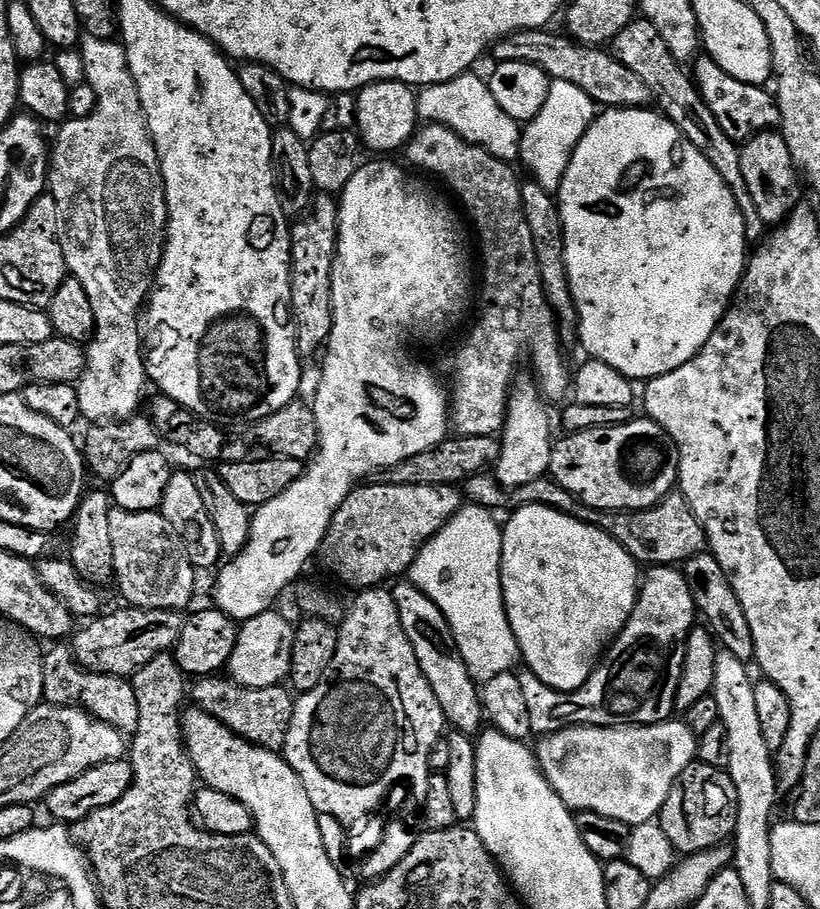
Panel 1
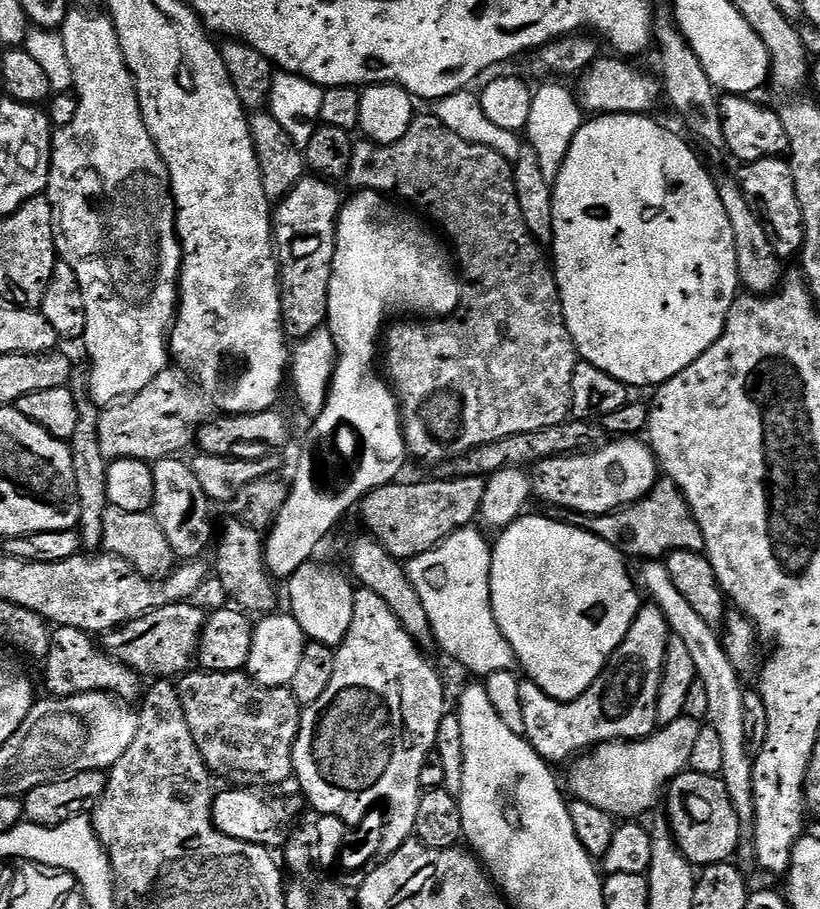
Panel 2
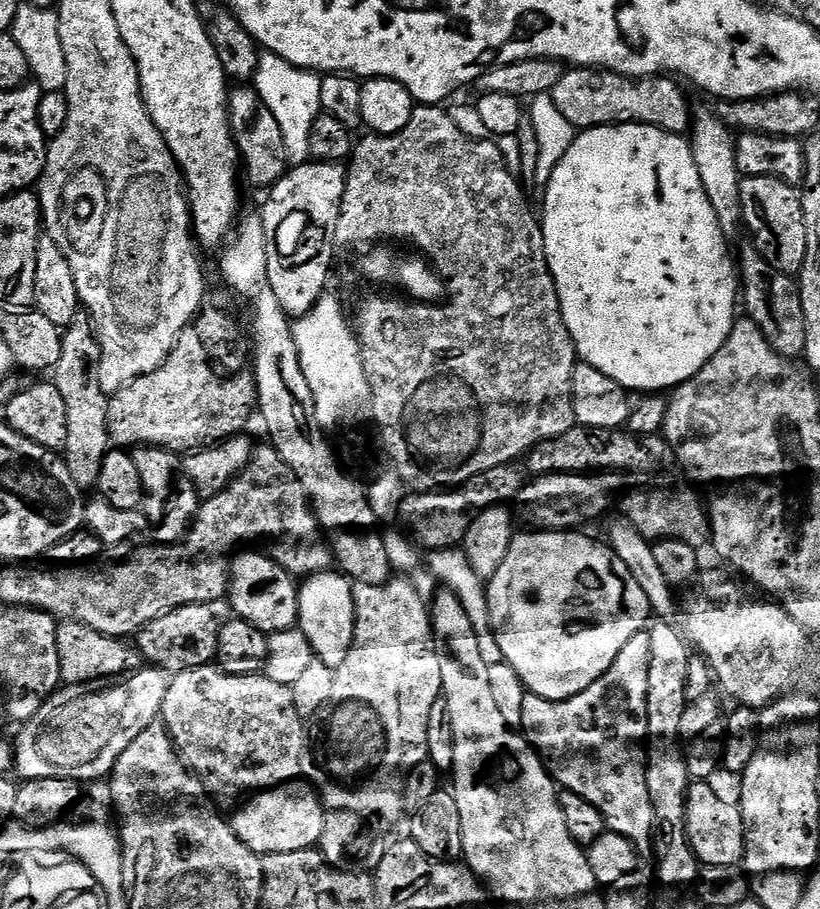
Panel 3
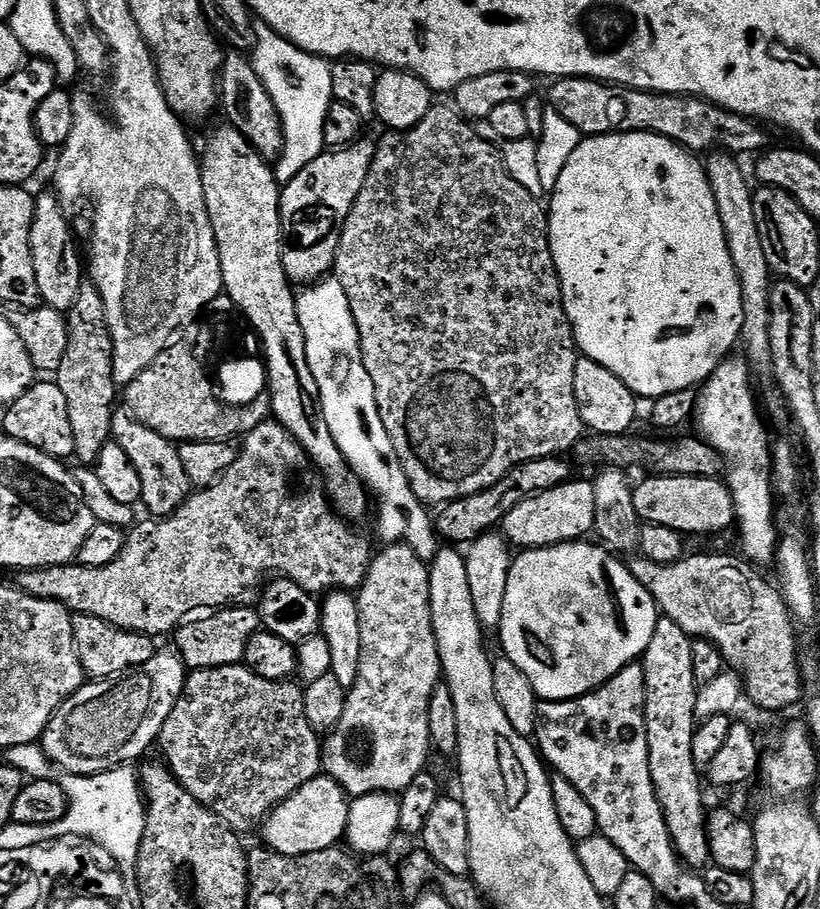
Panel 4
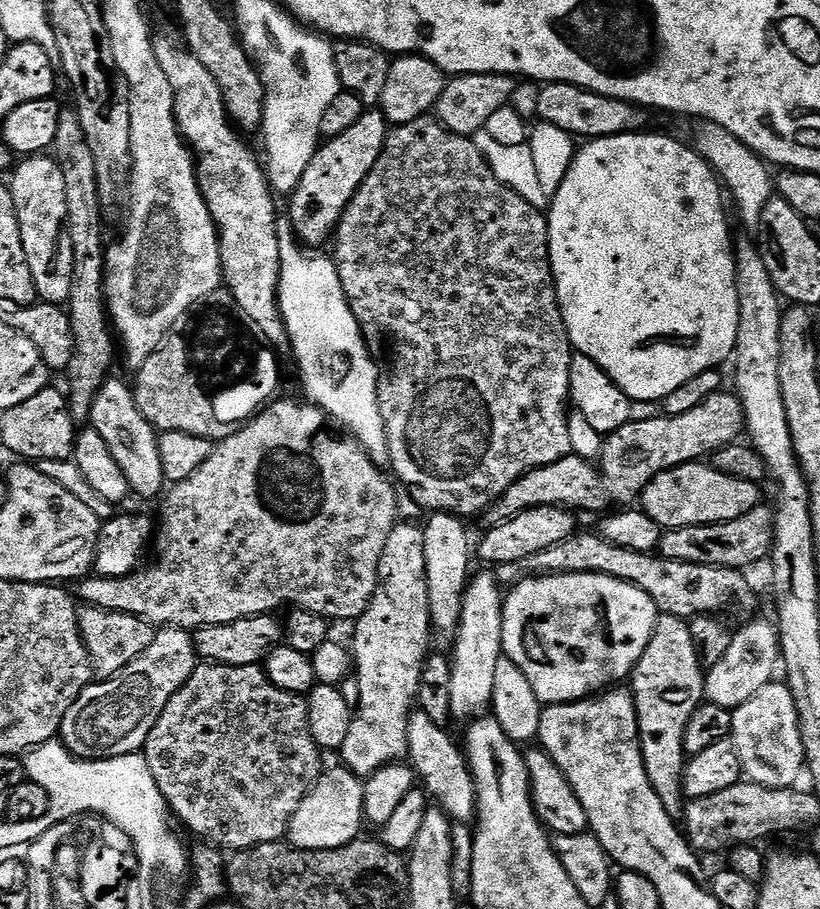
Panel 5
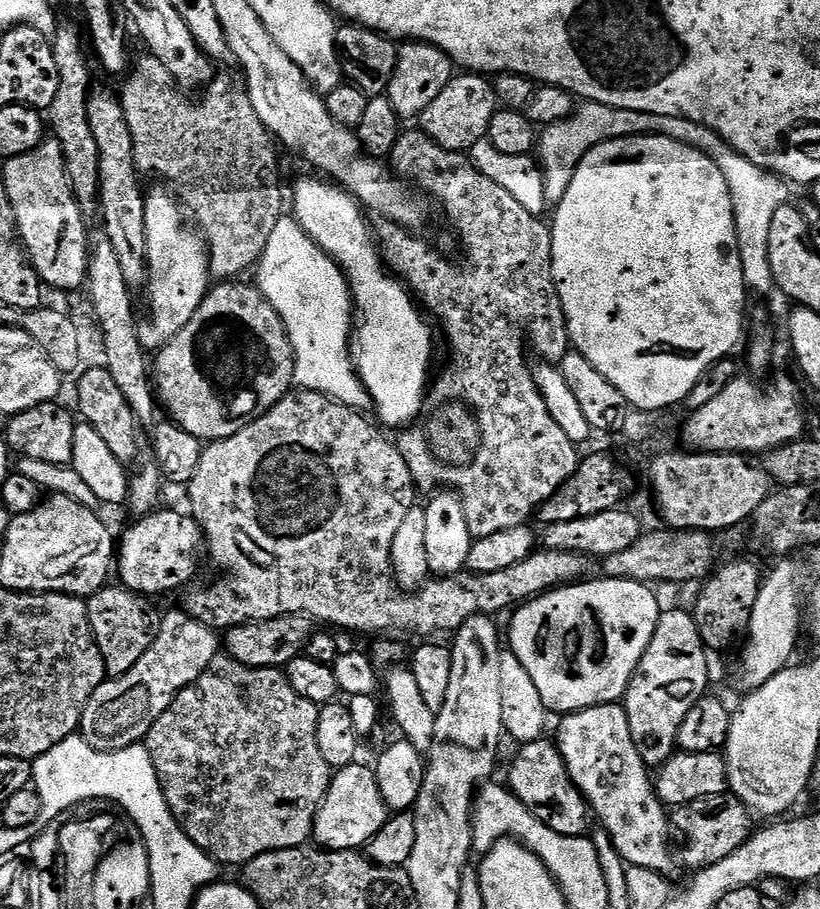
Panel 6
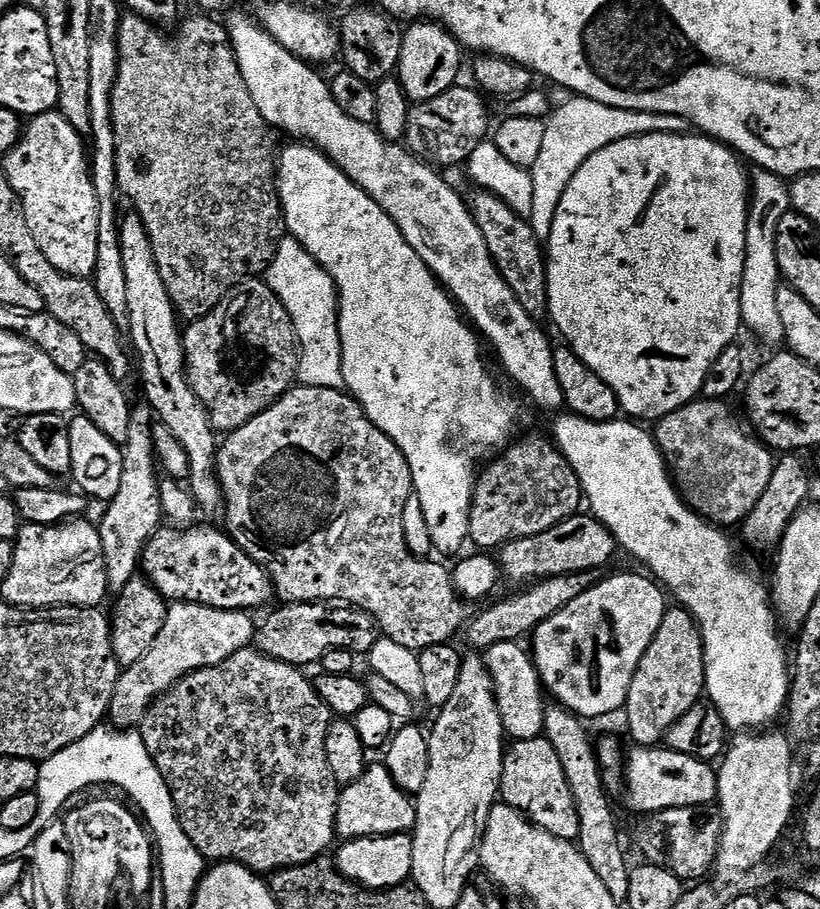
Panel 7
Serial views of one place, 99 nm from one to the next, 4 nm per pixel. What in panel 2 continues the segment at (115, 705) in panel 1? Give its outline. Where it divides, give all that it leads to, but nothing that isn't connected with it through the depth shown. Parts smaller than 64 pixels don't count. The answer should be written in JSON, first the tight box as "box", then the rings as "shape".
{"box":[44,627,146,702],"shape":[[[57,627],[53,631],[50,650],[44,659],[44,684],[48,687],[47,695],[59,698],[90,692],[107,692],[121,702],[139,701],[146,688],[140,673],[113,659],[97,641],[95,644],[92,640],[95,639],[89,633],[77,628]]]}

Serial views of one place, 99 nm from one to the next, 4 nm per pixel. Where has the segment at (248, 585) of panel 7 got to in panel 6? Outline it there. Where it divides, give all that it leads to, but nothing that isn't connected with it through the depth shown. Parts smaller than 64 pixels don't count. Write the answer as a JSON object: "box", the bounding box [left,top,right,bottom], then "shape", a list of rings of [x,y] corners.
{"box":[114,510,202,598],"shape":[[[157,510],[149,512],[148,515],[133,519],[132,525],[124,532],[124,537],[119,537],[118,551],[114,556],[114,572],[120,575],[119,583],[128,588],[131,592],[139,592],[145,598],[162,592],[172,592],[175,588],[180,588],[183,584],[188,584],[192,580],[192,575],[196,572],[196,551],[202,548],[202,533],[196,521],[191,515],[180,512],[164,512]]]}

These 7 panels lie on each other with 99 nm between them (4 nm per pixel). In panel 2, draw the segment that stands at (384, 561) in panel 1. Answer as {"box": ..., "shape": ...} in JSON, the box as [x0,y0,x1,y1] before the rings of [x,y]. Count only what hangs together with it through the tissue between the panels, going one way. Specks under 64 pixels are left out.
{"box":[358,476,485,562],"shape":[[[471,476],[459,480],[431,479],[424,480],[421,484],[400,484],[401,482],[387,484],[369,492],[358,505],[358,513],[360,512],[365,526],[368,527],[365,529],[398,561],[407,562],[416,556],[426,554],[431,548],[437,548],[450,534],[454,534],[459,528],[469,527],[480,515],[485,477]]]}

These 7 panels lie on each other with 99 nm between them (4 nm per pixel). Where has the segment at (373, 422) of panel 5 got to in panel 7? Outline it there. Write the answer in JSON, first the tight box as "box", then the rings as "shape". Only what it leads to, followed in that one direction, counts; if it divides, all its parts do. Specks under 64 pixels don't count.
{"box":[264,236,341,389],"shape":[[[286,236],[268,264],[264,281],[290,314],[297,338],[297,381],[307,388],[341,389],[341,336],[339,297],[329,274],[296,239]]]}

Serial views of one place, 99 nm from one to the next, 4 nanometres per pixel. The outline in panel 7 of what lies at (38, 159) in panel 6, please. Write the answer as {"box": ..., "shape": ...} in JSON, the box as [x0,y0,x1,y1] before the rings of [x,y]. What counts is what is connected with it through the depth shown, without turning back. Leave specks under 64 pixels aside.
{"box":[2,110,101,277],"shape":[[[59,110],[33,116],[27,121],[21,140],[3,157],[2,166],[6,170],[10,186],[14,186],[16,199],[26,222],[42,254],[46,254],[46,258],[50,260],[50,266],[54,266],[65,276],[91,277],[96,261],[101,257],[98,252],[98,200],[92,185],[90,156],[82,134],[74,130],[70,122],[66,122]]]}

